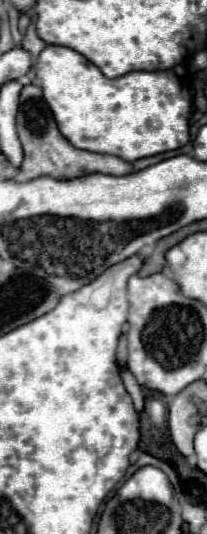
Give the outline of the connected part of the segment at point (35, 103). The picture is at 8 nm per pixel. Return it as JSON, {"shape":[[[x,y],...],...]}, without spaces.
{"shape":[[[23,86],[21,90],[21,102],[19,102],[19,112],[17,112],[17,132],[19,140],[23,144],[25,160],[21,164],[21,176],[27,180],[35,180],[39,176],[51,176],[57,180],[73,180],[85,174],[101,172],[101,174],[113,174],[113,176],[123,176],[133,172],[133,164],[125,162],[117,156],[111,154],[95,154],[87,150],[75,148],[57,128],[53,114],[43,100],[41,88],[39,86]]]}

